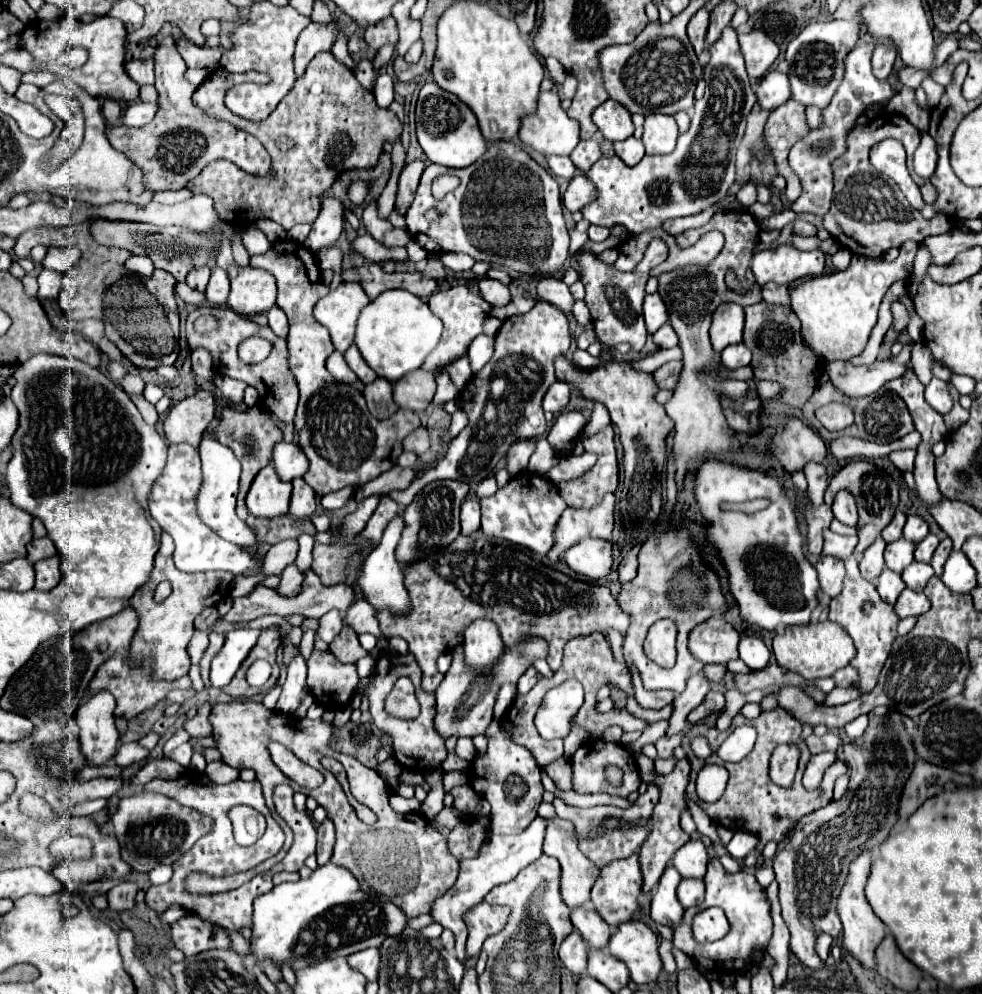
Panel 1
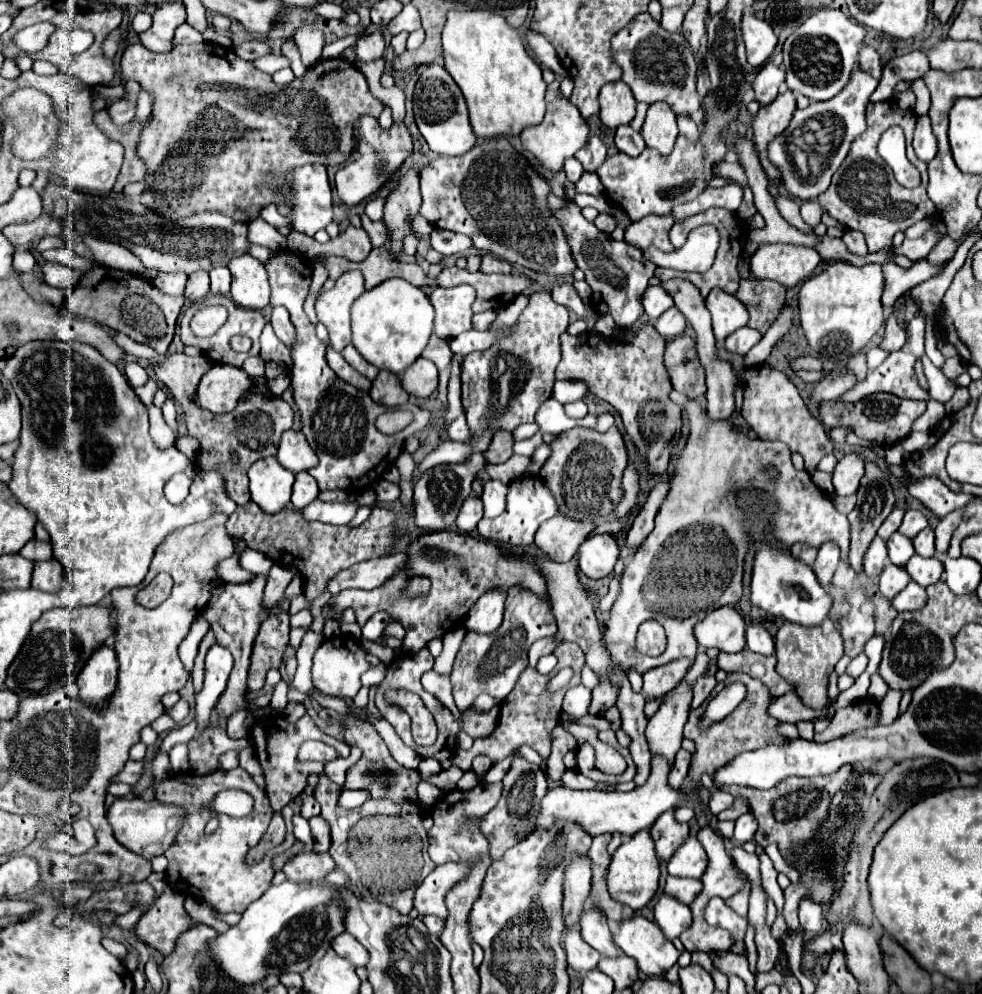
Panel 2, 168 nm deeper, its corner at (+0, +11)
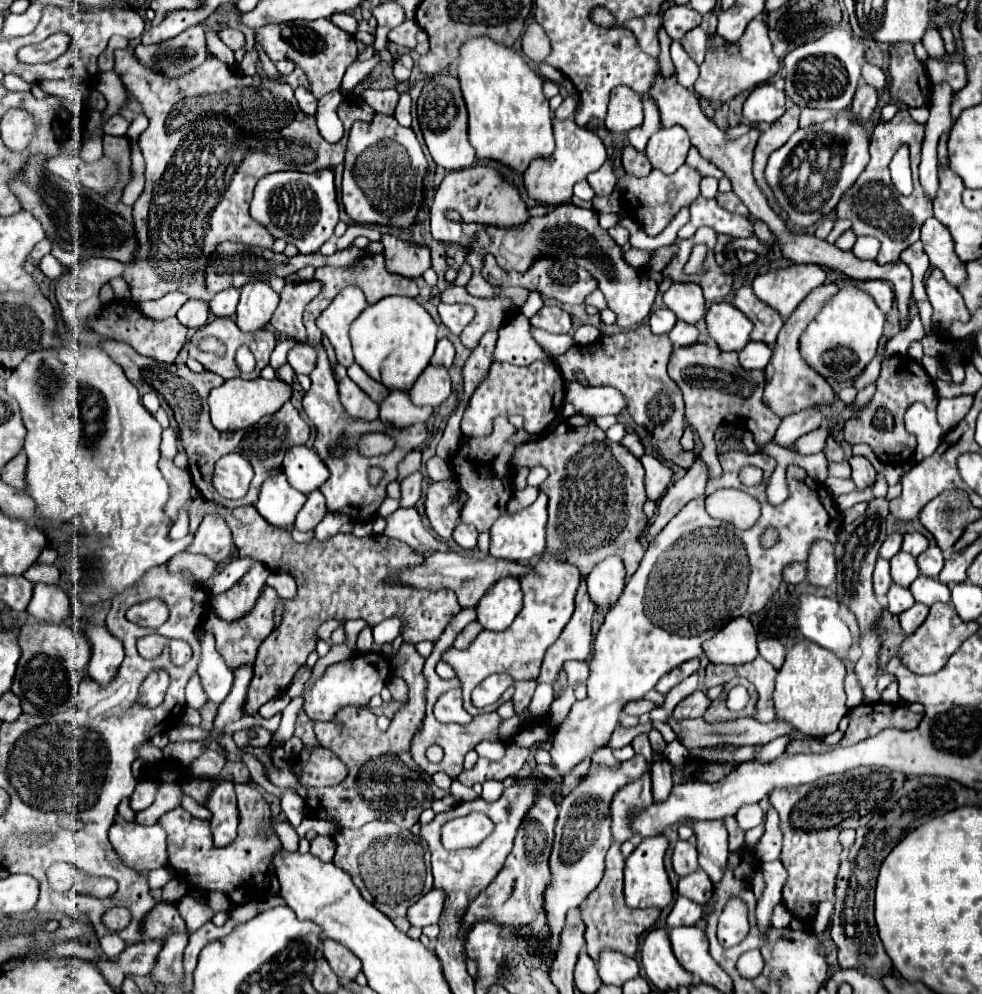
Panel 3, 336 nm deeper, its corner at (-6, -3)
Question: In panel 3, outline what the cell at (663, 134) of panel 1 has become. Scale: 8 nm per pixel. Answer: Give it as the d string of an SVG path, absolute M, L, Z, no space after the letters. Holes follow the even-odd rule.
M662 127L658 129L646 147L646 157L650 159L654 169L662 173L674 173L680 165L684 165L690 149L690 139L682 127Z

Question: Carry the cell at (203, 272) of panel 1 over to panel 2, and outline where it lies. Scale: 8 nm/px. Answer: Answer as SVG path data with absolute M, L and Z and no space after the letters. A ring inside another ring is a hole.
M196 271L188 277L188 285L184 291L184 297L190 301L200 301L202 297L206 297L210 291L210 279L206 271Z

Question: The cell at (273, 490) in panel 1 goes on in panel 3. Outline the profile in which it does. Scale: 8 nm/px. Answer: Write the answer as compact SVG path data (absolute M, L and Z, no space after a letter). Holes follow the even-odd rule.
M278 473L266 479L266 483L262 483L256 509L270 525L290 529L294 527L294 519L302 509L304 501L306 501L306 495L296 491L288 483L284 473Z

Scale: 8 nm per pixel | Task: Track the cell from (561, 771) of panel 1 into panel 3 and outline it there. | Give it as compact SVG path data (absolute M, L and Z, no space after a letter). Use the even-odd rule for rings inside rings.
M614 843L608 853L606 853L606 869L604 877L598 883L598 887L586 897L586 903L582 907L582 921L586 925L586 949L588 955L598 961L598 955L602 949L614 949L620 951L628 957L632 957L638 951L638 943L642 933L650 931L652 925L660 917L658 907L648 907L648 909L630 909L624 901L624 891L622 891L622 871L624 871L624 855L620 851L620 845Z

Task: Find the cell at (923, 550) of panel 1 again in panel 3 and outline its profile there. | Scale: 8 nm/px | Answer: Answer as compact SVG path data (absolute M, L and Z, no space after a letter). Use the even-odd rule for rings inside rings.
M930 545L922 555L918 555L916 561L918 561L918 567L920 567L922 575L938 577L938 573L944 567L944 553L936 545Z

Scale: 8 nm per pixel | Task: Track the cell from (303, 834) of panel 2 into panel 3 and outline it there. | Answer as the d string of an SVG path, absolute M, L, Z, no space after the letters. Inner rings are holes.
M284 789L282 795L280 795L280 803L282 803L282 811L286 813L290 825L298 827L300 821L306 817L304 799L294 789Z

